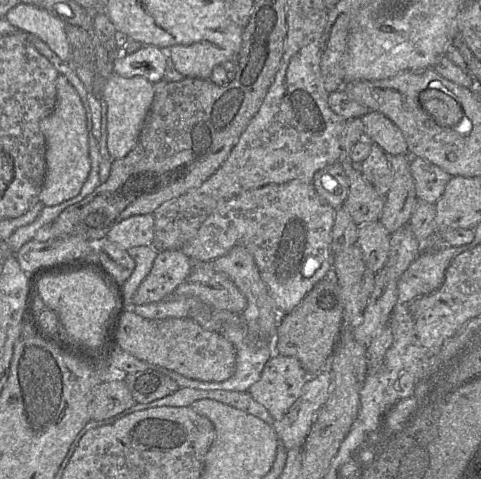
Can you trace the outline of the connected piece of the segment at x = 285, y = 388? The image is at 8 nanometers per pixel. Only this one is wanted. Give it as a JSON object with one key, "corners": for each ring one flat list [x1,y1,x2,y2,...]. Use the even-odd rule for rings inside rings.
{"corners":[[274,353,266,363,260,379,248,389,248,393,268,410,275,421,278,421,299,398,309,378,297,359]]}

